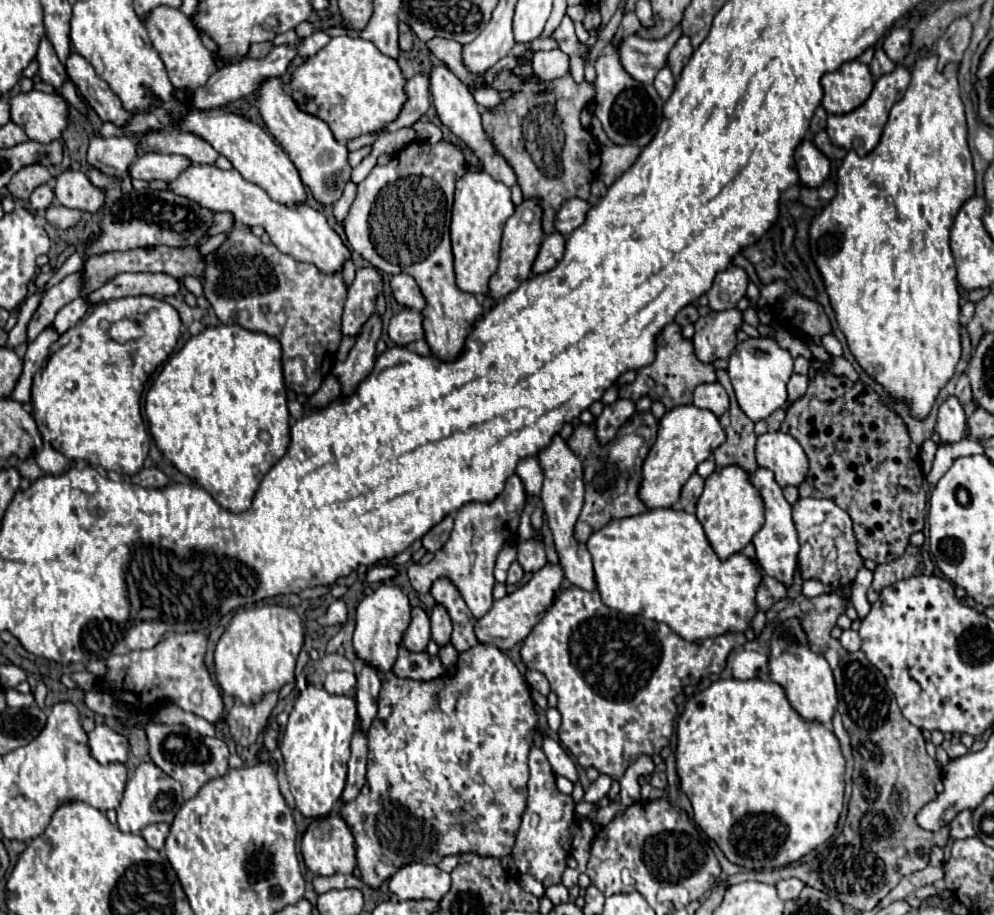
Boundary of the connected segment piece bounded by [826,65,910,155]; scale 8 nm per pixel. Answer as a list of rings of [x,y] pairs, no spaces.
[[[896,65],[896,69],[892,73],[882,75],[874,83],[874,89],[872,89],[870,97],[864,101],[864,105],[856,107],[850,113],[844,113],[844,115],[828,115],[828,127],[826,127],[826,131],[828,131],[830,139],[836,145],[840,145],[840,147],[844,147],[848,151],[852,149],[858,155],[868,155],[878,145],[878,139],[880,139],[882,129],[886,125],[886,119],[888,119],[892,103],[896,103],[898,99],[902,99],[902,95],[906,93],[908,83],[910,83],[910,71],[904,65]]]

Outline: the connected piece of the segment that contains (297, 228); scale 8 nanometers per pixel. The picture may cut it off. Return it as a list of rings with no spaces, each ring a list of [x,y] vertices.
[[[192,165],[176,181],[170,183],[170,189],[176,195],[194,199],[198,205],[214,213],[230,211],[242,225],[264,227],[278,251],[294,257],[296,261],[314,263],[318,271],[326,275],[338,273],[344,267],[344,261],[350,259],[350,249],[344,245],[340,235],[328,225],[326,217],[320,211],[312,209],[310,205],[300,205],[292,209],[282,203],[276,203],[262,187],[246,181],[236,169],[222,171],[216,165]]]

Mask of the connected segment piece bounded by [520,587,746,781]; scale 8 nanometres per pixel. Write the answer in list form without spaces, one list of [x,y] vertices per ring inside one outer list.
[[[570,587],[560,593],[554,605],[546,611],[544,619],[526,637],[520,655],[528,669],[536,669],[546,675],[552,691],[558,695],[558,711],[562,715],[558,735],[566,749],[578,759],[584,769],[596,767],[600,773],[612,777],[614,781],[620,781],[624,771],[640,755],[658,755],[668,745],[678,713],[674,697],[686,685],[698,683],[704,675],[722,673],[730,651],[742,647],[744,643],[746,637],[742,633],[720,635],[702,641],[686,641],[670,631],[670,627],[664,623],[650,621],[640,615],[630,617],[620,611],[614,613],[604,605],[598,591],[582,591],[580,587]]]

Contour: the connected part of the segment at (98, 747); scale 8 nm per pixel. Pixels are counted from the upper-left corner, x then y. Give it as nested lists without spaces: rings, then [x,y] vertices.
[[[102,723],[102,725],[96,725],[96,729],[88,737],[90,737],[90,749],[94,759],[98,759],[100,763],[114,763],[114,761],[126,763],[128,747],[130,747],[130,741],[126,735]]]

